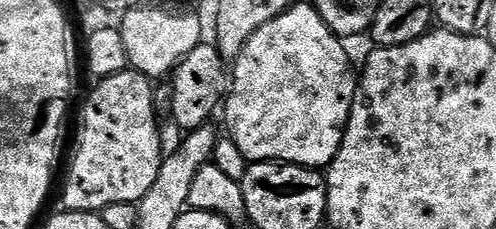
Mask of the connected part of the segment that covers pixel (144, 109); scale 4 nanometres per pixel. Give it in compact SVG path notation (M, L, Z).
M126 70L94 83L93 93L81 108L81 125L77 128L77 149L69 164L69 177L65 180L65 193L60 207L67 212L95 212L115 206L115 202L136 204L151 190L155 178L159 178L163 151L161 132L157 129L157 112L153 109L153 88L148 76L142 72Z

